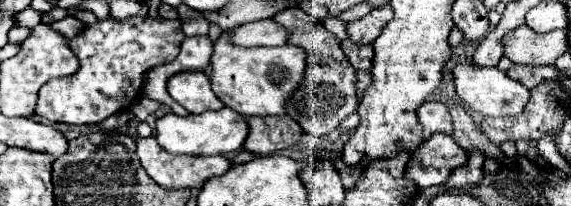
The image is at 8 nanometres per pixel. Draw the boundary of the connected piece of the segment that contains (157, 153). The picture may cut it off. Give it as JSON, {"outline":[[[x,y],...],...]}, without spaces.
{"outline":[[[154,136],[138,138],[136,144],[138,144],[136,156],[138,156],[142,168],[150,174],[150,178],[154,182],[158,182],[164,188],[202,188],[208,178],[222,176],[232,166],[228,162],[228,158],[222,156],[222,154],[216,154],[216,156],[188,156],[188,154],[166,152],[164,148],[160,148],[160,144]]]}

